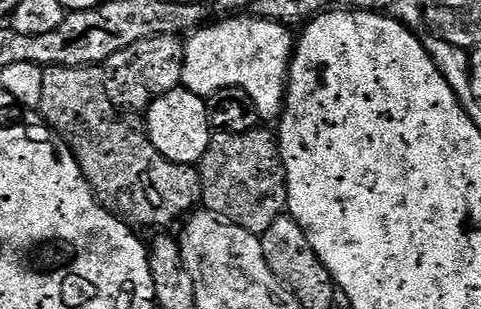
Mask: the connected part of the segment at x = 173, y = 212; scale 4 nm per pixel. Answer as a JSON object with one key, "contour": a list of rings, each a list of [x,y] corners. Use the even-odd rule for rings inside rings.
{"contour":[[[91,66],[44,67],[42,100],[38,107],[38,114],[48,129],[56,137],[61,138],[76,157],[76,163],[82,168],[82,176],[90,184],[96,201],[111,214],[127,222],[129,226],[133,228],[168,226],[171,222],[179,223],[185,215],[197,209],[202,198],[199,169],[195,165],[180,166],[166,156],[162,156],[162,152],[154,148],[154,144],[143,129],[135,130],[132,127],[124,119],[127,117],[116,109],[110,96],[106,96],[104,75],[99,69]]]}

